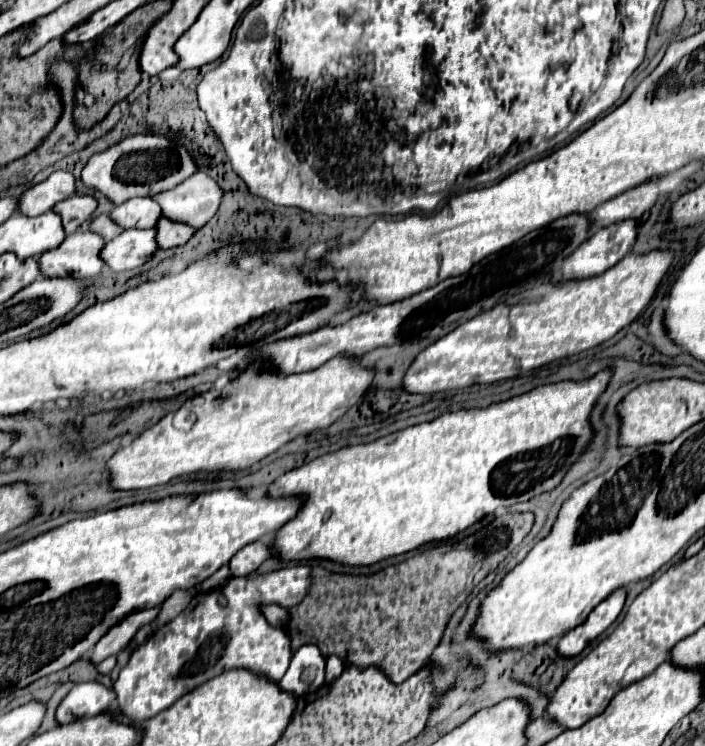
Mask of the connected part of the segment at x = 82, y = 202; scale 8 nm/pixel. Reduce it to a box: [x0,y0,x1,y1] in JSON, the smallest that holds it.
[53,196,97,234]

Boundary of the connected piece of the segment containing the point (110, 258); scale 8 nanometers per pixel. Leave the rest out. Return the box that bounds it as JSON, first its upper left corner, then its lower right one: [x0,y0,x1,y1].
[101,228,157,272]

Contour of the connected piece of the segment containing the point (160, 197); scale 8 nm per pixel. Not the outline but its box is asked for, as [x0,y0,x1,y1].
[151,172,223,228]

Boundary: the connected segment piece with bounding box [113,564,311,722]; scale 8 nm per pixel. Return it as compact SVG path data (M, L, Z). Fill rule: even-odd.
M297 564L267 574L233 576L227 580L227 586L195 594L189 606L175 620L167 622L159 636L155 630L119 672L113 690L117 692L121 712L137 722L149 720L173 706L189 690L229 668L249 668L279 682L291 660L291 636L285 630L273 630L261 608L265 604L297 606L309 588L311 566Z

